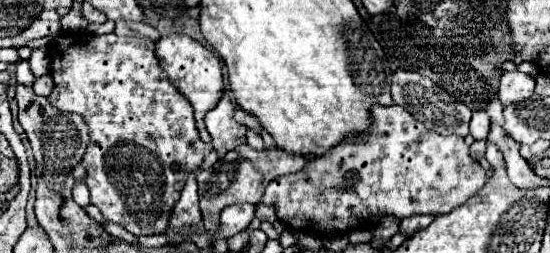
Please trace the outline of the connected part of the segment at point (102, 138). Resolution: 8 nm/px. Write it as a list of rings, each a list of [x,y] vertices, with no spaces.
[[[64,32],[58,40],[48,44],[48,56],[50,76],[54,80],[54,90],[48,96],[48,102],[60,112],[80,114],[90,132],[90,144],[82,158],[90,202],[100,208],[106,220],[128,228],[128,232],[136,236],[164,234],[188,174],[200,170],[212,144],[200,140],[192,106],[160,68],[154,54],[154,42],[134,36],[74,36],[72,32]]]

